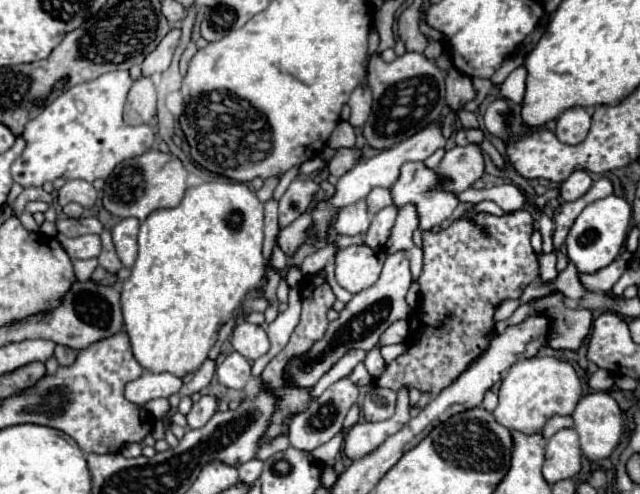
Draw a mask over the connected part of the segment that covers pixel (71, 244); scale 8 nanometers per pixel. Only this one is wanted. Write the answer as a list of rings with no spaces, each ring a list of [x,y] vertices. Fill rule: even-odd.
[[[58,235],[58,241],[66,249],[72,259],[92,259],[100,253],[100,237],[98,235],[82,235],[82,237],[64,237]]]

